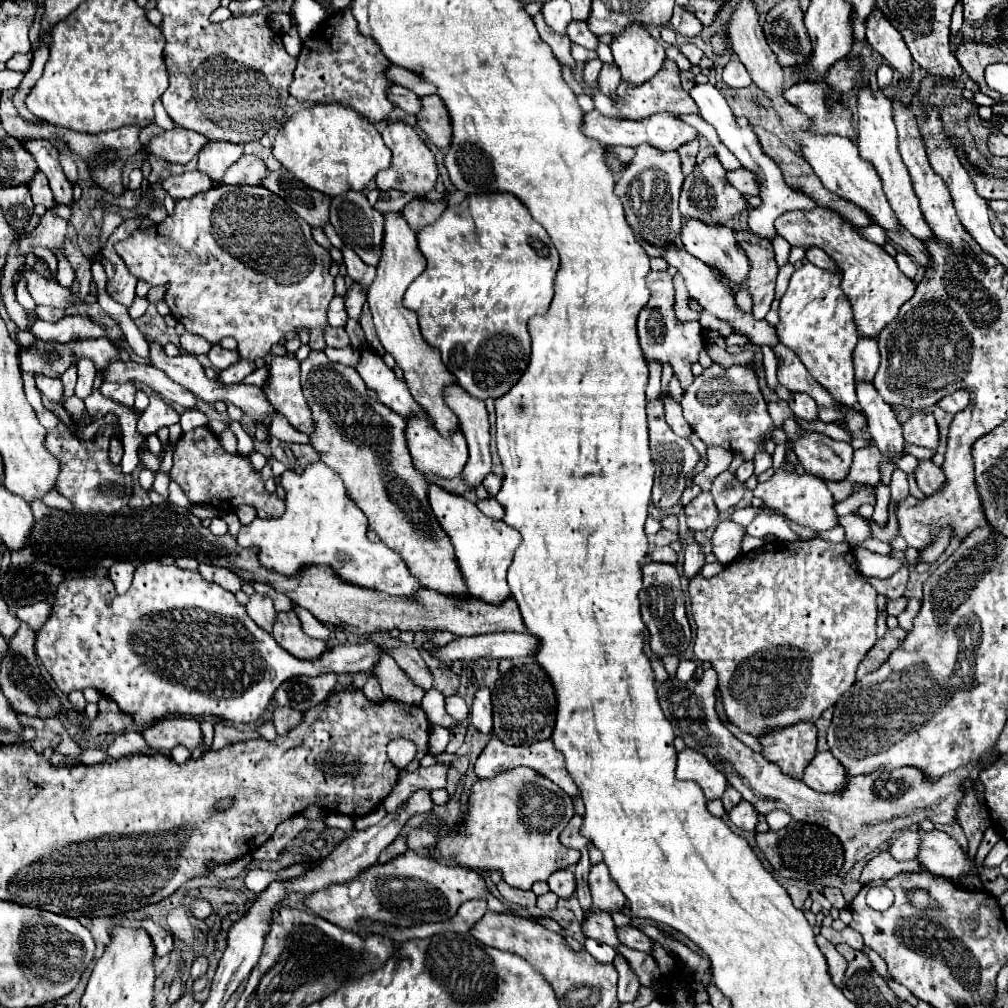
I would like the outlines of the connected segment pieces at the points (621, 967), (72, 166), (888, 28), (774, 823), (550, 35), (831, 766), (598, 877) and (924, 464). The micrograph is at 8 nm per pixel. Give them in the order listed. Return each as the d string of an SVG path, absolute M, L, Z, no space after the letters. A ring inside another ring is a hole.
M616 955L614 967L618 971L618 1001L620 1003L632 1003L638 997L638 989L642 985L622 955Z
M60 155L60 165L62 165L62 169L64 169L64 175L68 177L68 181L70 183L76 183L76 163L68 157L68 155Z
M874 9L866 23L866 39L874 51L878 51L896 71L906 79L912 73L912 55L902 39L902 35L888 23L888 19Z
M775 809L766 815L766 822L772 831L780 831L780 829L786 827L788 823L792 823L792 817L782 810Z
M536 15L532 21L534 21L534 25L536 25L536 29L538 29L540 37L542 37L542 41L550 45L550 49L552 49L554 57L556 57L562 65L574 67L574 65L576 65L576 61L574 61L574 59L572 59L572 55L570 55L570 45L572 45L572 43L570 43L568 35L554 33L554 31L546 25L546 21L542 19L542 15Z
M816 751L816 755L808 761L802 781L816 791L830 793L838 791L844 785L846 771L840 763L836 763L830 751Z
M598 863L590 869L590 893L592 893L592 905L602 909L602 911L622 911L622 907L626 905L626 899L622 895L622 891L616 887L616 883L612 881L606 863Z
M924 459L918 461L918 467L916 467L914 475L916 475L916 483L918 483L918 487L924 495L936 493L946 481L942 469L938 465L934 465L930 459L928 461L924 461Z

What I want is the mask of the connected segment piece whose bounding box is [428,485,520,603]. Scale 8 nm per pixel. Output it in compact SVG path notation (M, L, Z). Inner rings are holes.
M430 485L428 499L442 529L448 533L456 549L456 561L460 565L460 571L464 575L470 595L486 603L504 603L504 599L510 597L506 571L512 563L512 555L516 547L520 545L520 533L508 527L504 521L488 519L484 513L478 511L478 507L472 501L466 501L464 497L456 497L448 491L442 491L436 485Z

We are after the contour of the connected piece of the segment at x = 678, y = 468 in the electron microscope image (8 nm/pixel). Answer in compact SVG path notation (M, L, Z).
M660 399L654 403L648 403L648 427L650 427L650 451L656 461L656 479L654 479L654 489L652 489L652 501L656 507L666 509L680 501L684 483L686 483L686 475L696 467L698 453L688 439L676 437L672 433L672 429L668 427L668 423L664 419L664 407L662 407Z

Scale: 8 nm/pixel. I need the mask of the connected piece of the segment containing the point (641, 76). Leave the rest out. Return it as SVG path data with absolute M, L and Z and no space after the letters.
M632 23L626 31L616 35L610 47L614 61L622 71L622 81L634 87L652 79L666 59L664 47L638 23Z

